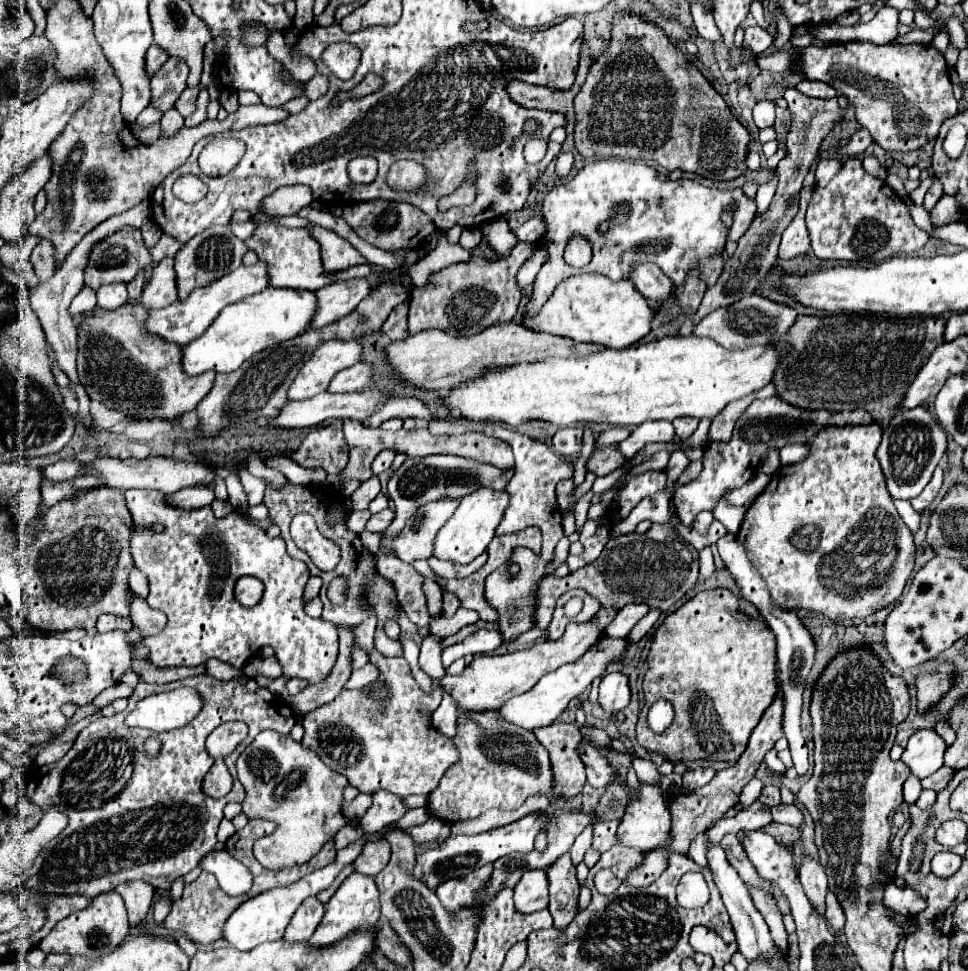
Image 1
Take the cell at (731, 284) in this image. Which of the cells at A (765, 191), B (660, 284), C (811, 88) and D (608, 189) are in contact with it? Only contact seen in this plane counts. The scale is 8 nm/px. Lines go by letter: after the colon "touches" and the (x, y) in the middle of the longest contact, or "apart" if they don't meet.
A: touches (771, 200)
B: apart
C: touches (813, 97)
D: touches (719, 274)

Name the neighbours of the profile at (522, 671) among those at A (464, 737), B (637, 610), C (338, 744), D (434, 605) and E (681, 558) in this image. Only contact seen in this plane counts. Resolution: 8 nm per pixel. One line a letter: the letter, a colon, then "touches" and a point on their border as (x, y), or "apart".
A: touches (477, 711)
B: touches (610, 621)
C: touches (439, 687)
D: apart
E: touches (609, 607)

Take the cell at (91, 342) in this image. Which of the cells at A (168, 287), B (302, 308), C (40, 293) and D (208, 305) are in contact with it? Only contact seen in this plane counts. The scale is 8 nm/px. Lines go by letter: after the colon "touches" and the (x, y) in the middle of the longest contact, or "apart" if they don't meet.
A: touches (140, 297)
B: touches (192, 375)
C: touches (85, 389)
D: touches (156, 336)

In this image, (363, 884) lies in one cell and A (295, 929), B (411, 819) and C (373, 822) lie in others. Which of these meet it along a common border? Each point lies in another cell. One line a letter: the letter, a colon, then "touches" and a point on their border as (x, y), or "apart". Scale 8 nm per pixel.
A: touches (317, 924)
B: apart
C: apart

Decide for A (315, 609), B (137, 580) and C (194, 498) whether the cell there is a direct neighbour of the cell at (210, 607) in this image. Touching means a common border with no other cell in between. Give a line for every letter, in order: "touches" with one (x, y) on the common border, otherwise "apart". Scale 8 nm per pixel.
A: touches (309, 615)
B: touches (146, 578)
C: touches (182, 508)

